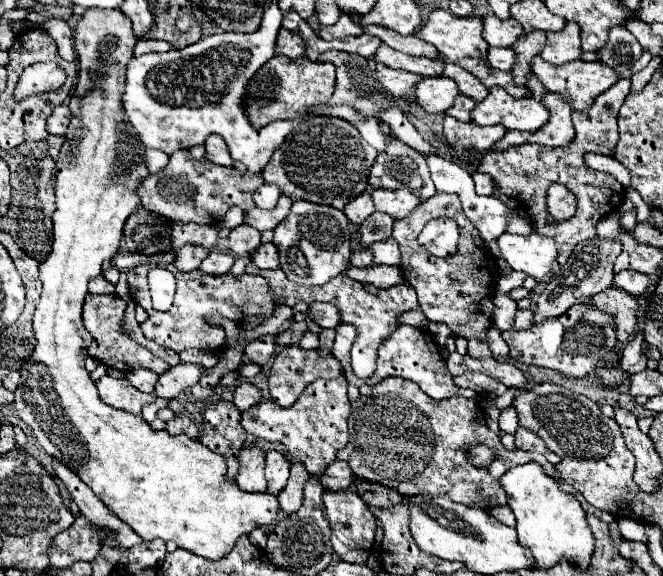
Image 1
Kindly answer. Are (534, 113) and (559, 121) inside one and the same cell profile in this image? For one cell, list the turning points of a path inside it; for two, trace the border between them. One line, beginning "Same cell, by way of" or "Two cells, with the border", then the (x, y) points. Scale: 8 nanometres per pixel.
Two cells, with the border (507, 131), (535, 132), (538, 128), (541, 128), (548, 122), (550, 117), (550, 111), (544, 106), (542, 101)

